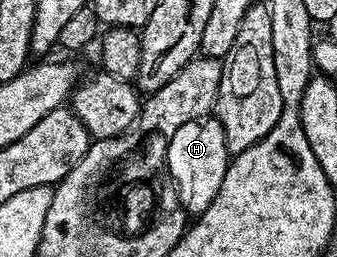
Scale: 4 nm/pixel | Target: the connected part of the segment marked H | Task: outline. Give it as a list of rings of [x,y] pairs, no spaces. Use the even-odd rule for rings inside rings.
[[[206,118],[201,122],[193,120],[172,134],[166,151],[166,165],[174,180],[182,208],[191,217],[201,216],[204,210],[208,210],[208,206],[212,206],[212,198],[220,194],[220,182],[224,182],[224,174],[231,159],[226,135],[217,118]]]

